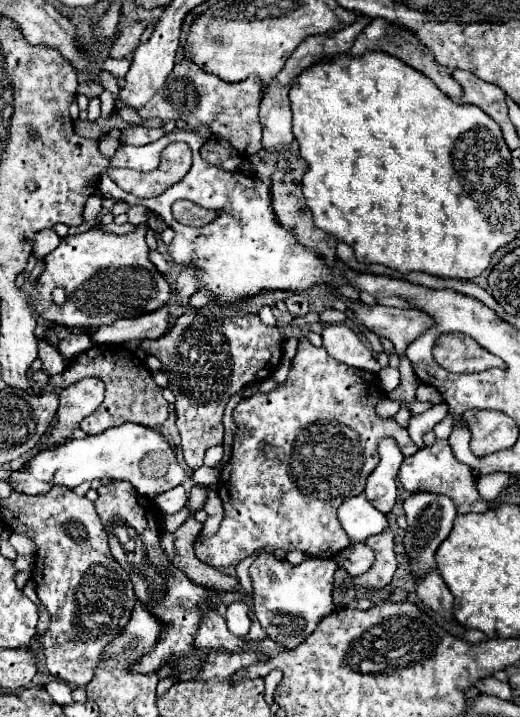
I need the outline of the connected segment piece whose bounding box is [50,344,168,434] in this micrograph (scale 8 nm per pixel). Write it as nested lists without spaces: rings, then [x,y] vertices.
[[[120,344],[92,346],[86,352],[82,352],[80,356],[76,356],[62,374],[52,376],[50,386],[52,388],[68,388],[70,384],[74,384],[74,380],[82,380],[88,376],[96,376],[104,382],[106,396],[104,396],[104,402],[96,408],[96,412],[86,416],[80,422],[80,428],[86,434],[100,434],[106,428],[120,426],[124,422],[134,422],[134,424],[142,424],[148,428],[158,428],[168,418],[168,402],[162,396],[162,388],[154,384],[152,374],[146,368],[146,364],[140,358],[136,358],[130,348],[120,346]]]

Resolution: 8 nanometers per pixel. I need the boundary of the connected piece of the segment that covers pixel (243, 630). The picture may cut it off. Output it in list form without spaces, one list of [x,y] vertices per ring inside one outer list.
[[[232,602],[226,610],[226,626],[234,636],[246,636],[250,630],[250,608],[244,602]]]

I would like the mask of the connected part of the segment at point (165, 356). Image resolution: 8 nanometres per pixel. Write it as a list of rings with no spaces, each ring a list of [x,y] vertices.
[[[190,310],[176,320],[176,326],[158,340],[144,340],[142,348],[150,350],[164,366],[170,380],[170,390],[176,396],[176,426],[182,436],[184,460],[192,470],[198,470],[204,460],[204,452],[212,446],[222,444],[224,426],[224,406],[234,392],[240,392],[244,386],[270,378],[280,360],[282,360],[282,336],[276,326],[264,326],[258,316],[230,318],[230,320],[212,320],[202,316],[200,310]]]

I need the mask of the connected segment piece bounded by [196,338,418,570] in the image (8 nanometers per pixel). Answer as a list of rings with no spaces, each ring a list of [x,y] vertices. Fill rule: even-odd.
[[[306,338],[300,339],[296,355],[291,361],[288,382],[286,382],[284,386],[268,392],[268,394],[254,394],[252,398],[242,400],[242,402],[234,408],[232,418],[234,418],[234,424],[236,424],[238,432],[236,432],[236,436],[234,436],[232,458],[224,464],[224,468],[222,468],[222,472],[220,472],[220,480],[218,480],[218,496],[222,498],[222,504],[224,504],[224,518],[222,518],[220,528],[218,528],[218,532],[216,532],[214,536],[204,538],[202,542],[196,544],[196,554],[198,554],[198,558],[200,558],[204,564],[208,564],[208,566],[224,568],[224,570],[226,570],[226,568],[238,564],[240,560],[244,560],[244,558],[248,558],[248,556],[252,556],[252,554],[258,554],[258,552],[262,552],[262,550],[268,550],[268,552],[274,552],[274,550],[286,550],[286,552],[300,550],[300,552],[304,552],[304,554],[308,554],[308,556],[322,556],[322,558],[326,558],[326,556],[334,556],[334,554],[338,554],[342,548],[346,548],[350,538],[346,536],[344,528],[342,528],[340,522],[336,520],[336,510],[338,510],[338,506],[340,506],[344,500],[348,500],[348,498],[358,496],[358,494],[364,492],[366,478],[372,474],[372,470],[374,470],[376,464],[378,464],[378,452],[376,452],[378,440],[384,438],[384,436],[394,436],[396,442],[400,444],[400,450],[402,450],[404,456],[412,456],[412,454],[418,450],[418,448],[414,446],[414,442],[410,440],[408,430],[402,428],[402,426],[398,426],[394,418],[392,418],[392,420],[380,420],[380,416],[376,416],[374,406],[380,402],[380,396],[384,398],[386,394],[378,390],[378,378],[376,378],[376,374],[368,374],[368,372],[358,370],[358,368],[348,368],[346,364],[340,364],[338,360],[332,358],[324,347],[315,347],[308,342]],[[262,442],[272,446],[270,452],[264,452]]]

